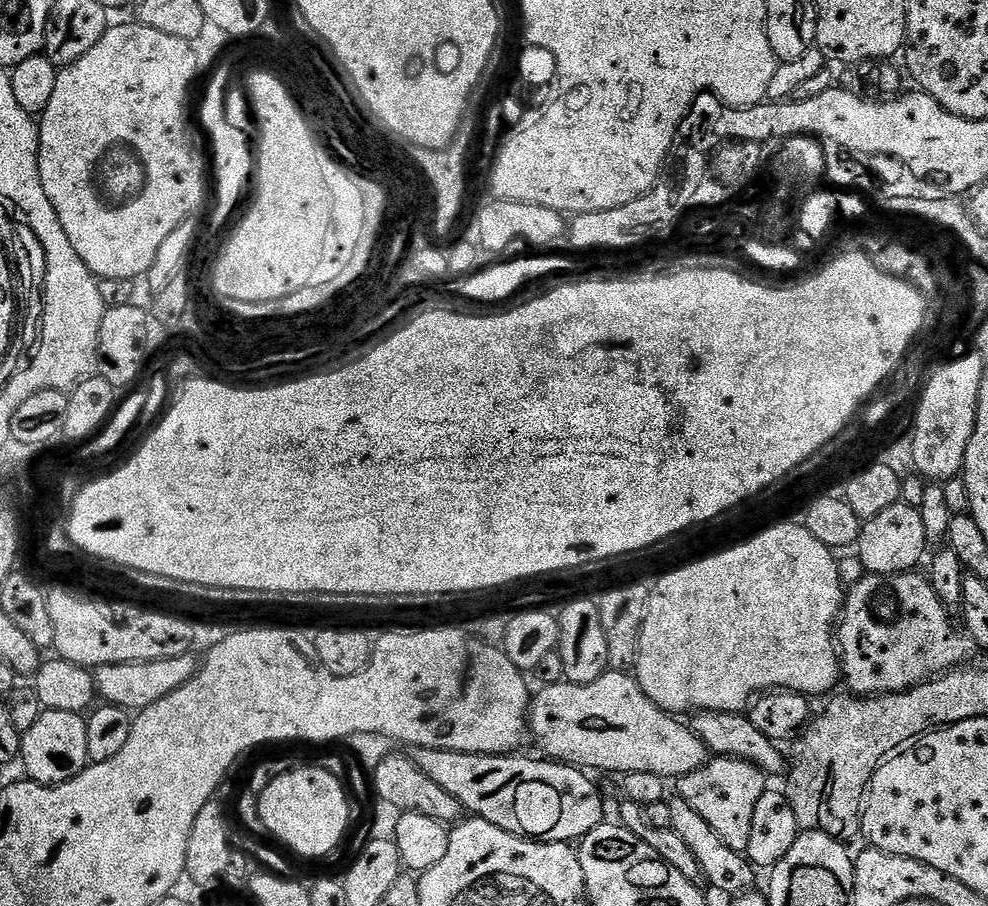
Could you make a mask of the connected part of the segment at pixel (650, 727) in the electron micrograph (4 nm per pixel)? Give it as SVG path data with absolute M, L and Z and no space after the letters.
M607 670L600 677L589 684L572 684L569 682L561 682L559 684L550 684L539 689L541 692L535 693L534 699L530 704L530 711L526 721L527 727L530 729L530 736L536 739L536 744L541 748L543 755L549 760L557 761L561 764L571 764L573 768L581 770L592 770L588 768L601 768L604 772L620 772L619 774L627 774L629 772L641 772L642 774L658 774L665 778L679 778L690 774L694 770L698 770L704 764L708 763L710 753L707 746L702 742L702 738L698 738L698 734L694 734L691 727L687 723L684 724L683 719L677 718L671 712L664 712L654 702L650 702L650 698L646 698L646 694L640 688L635 675L629 674L624 670Z

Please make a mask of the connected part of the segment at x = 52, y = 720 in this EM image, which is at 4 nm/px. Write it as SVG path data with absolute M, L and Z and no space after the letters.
M45 710L20 737L19 759L24 760L27 779L38 784L54 785L70 782L82 774L90 761L86 750L87 719L78 712L49 712Z

